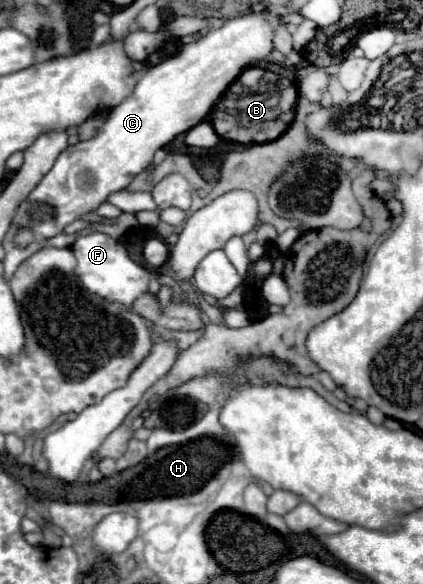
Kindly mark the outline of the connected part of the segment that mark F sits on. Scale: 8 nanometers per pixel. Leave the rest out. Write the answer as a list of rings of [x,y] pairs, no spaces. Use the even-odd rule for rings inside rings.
[[[105,233],[81,235],[73,243],[71,249],[77,259],[75,275],[83,281],[85,289],[89,289],[91,293],[95,293],[111,303],[119,303],[125,309],[129,309],[135,303],[135,299],[139,299],[143,293],[147,293],[149,277],[151,277],[149,271],[145,267],[141,267],[139,263],[131,261],[127,249],[113,237],[109,237]]]

